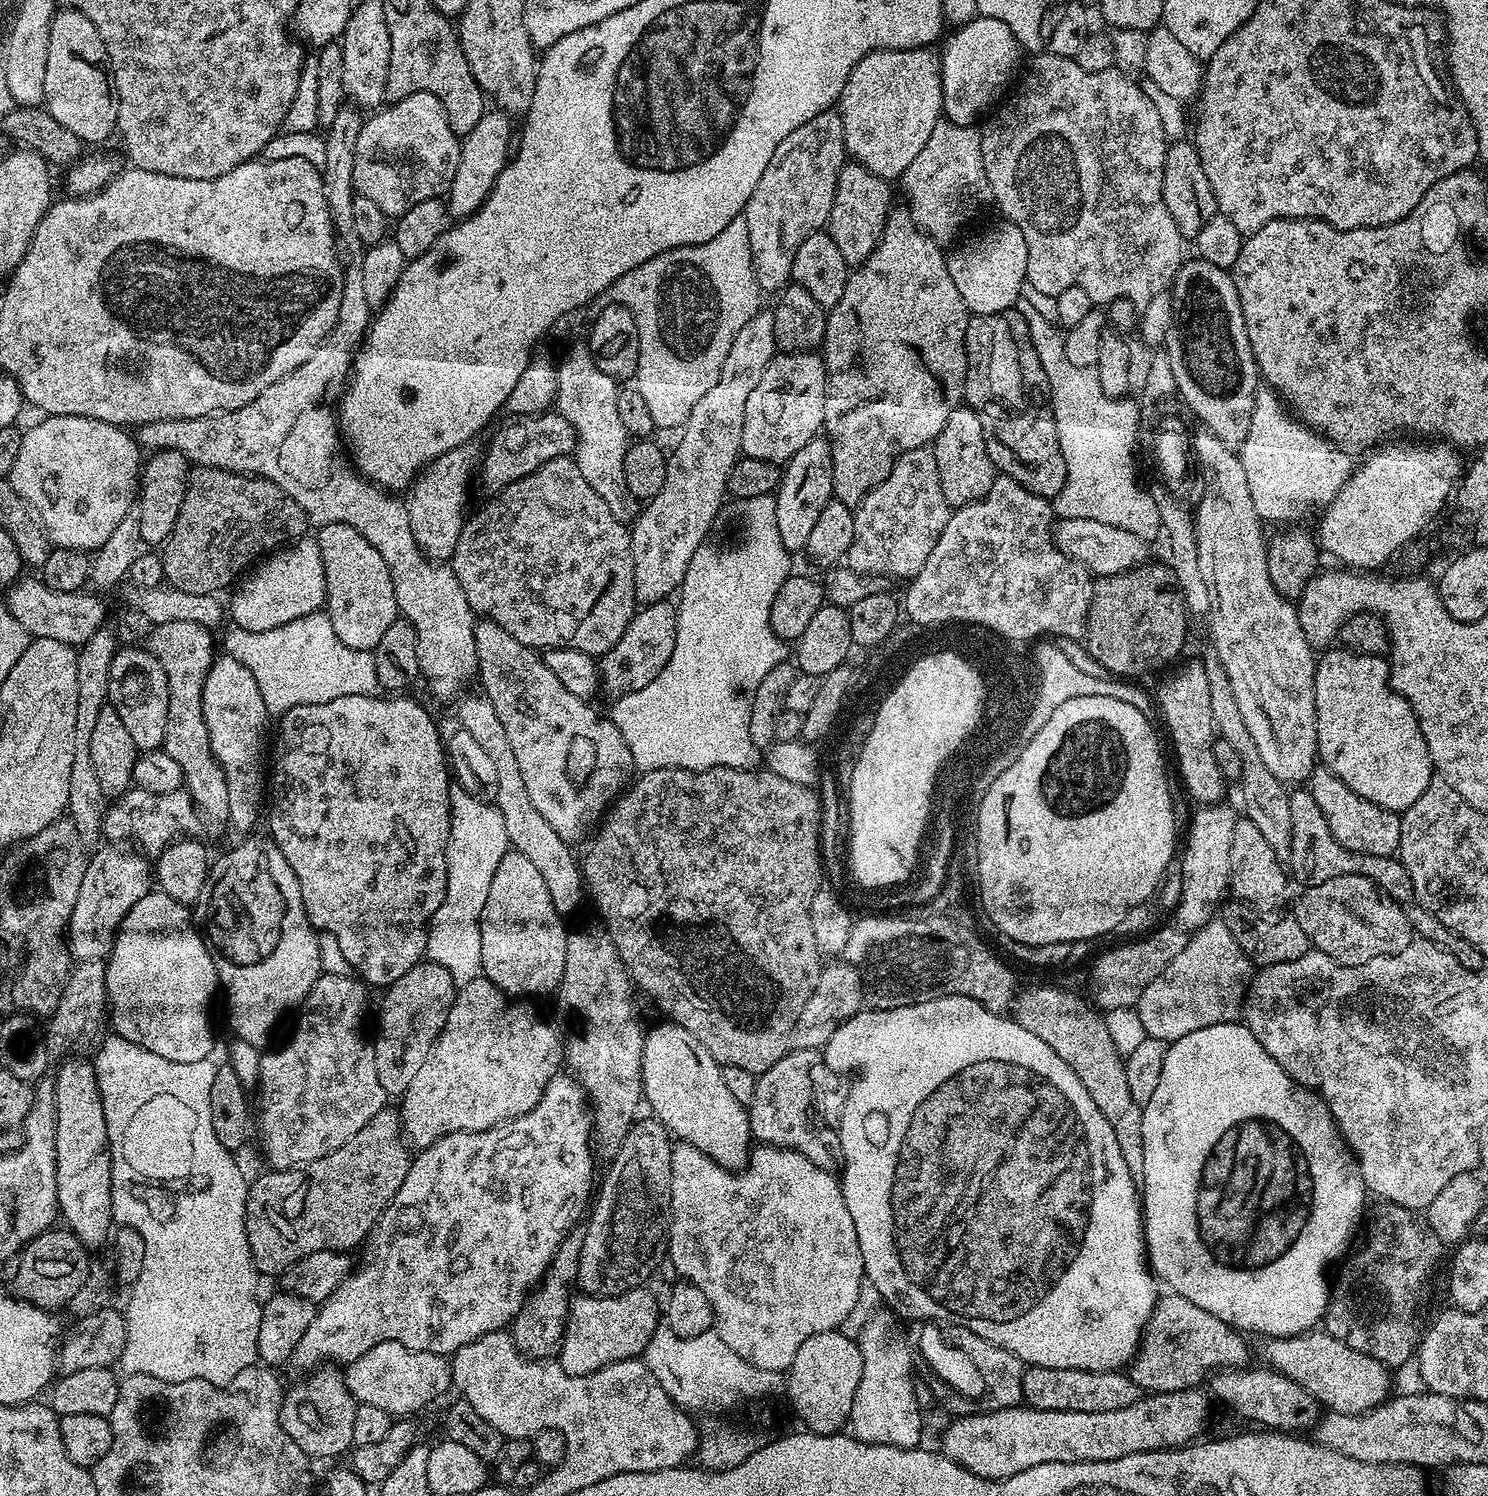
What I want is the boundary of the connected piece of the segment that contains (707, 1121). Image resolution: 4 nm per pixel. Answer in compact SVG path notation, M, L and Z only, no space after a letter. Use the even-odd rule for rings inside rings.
M663 1022L644 1032L642 1046L643 1099L652 1107L651 1115L659 1120L677 1141L702 1150L723 1168L739 1170L748 1162L754 1147L748 1109L730 1094L722 1082L721 1064L682 1026Z

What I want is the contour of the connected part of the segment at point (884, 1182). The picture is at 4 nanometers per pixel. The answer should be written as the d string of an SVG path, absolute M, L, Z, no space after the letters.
M943 996L934 998L930 1002L911 1004L901 1008L877 1008L857 1012L855 1016L836 1027L834 1034L822 1049L822 1064L832 1072L852 1072L857 1068L860 1071L861 1082L876 1091L876 1121L873 1122L872 1128L874 1131L880 1132L880 1141L877 1142L876 1148L872 1148L872 1140L868 1136L859 1136L856 1132L841 1134L840 1148L844 1151L844 1176L842 1175L840 1180L840 1188L846 1198L846 1210L850 1210L850 1218L854 1218L854 1230L858 1230L858 1246L862 1250L864 1274L874 1282L881 1301L895 1312L897 1317L903 1318L905 1321L940 1320L939 1322L944 1324L961 1324L963 1328L969 1328L974 1334L1010 1350L1019 1360L1023 1360L1025 1365L1037 1364L1038 1366L1073 1368L1074 1370L1115 1372L1123 1369L1131 1361L1139 1349L1144 1328L1148 1325L1148 1319L1158 1299L1158 1291L1156 1292L1158 1284L1146 1259L1142 1200L1138 1195L1138 1184L1133 1180L1125 1160L1122 1159L1122 1150L1118 1150L1118 1138L1114 1138L1114 1130L1110 1126L1110 1122L1106 1122L1102 1110L1098 1110L1098 1106L1094 1106L1090 1094L1086 1094L1086 1086L1082 1086L1082 1082L1078 1082L1078 1074L1074 1074L1074 1070L1070 1070L1070 1066L1066 1066L1066 1062L1062 1062L1062 1058L1058 1058L1058 1054L1054 1054L1054 1050L1050 1050L1050 1046L1046 1046L1046 1042L1042 1042L1042 1038L1030 1034L1030 1030L1022 1030L1022 1026L1018 1026L1016 1021L1007 1015L986 1010L981 1004L974 1002L974 998Z

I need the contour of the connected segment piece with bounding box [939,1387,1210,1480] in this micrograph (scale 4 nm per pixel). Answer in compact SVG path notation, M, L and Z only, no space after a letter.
M1199 1387L1187 1388L1181 1392L1157 1392L1145 1395L1134 1406L1126 1406L1122 1410L1102 1410L1087 1412L1086 1410L1038 1410L1027 1406L1014 1408L998 1408L986 1412L975 1411L971 1414L960 1414L949 1426L941 1438L939 1447L944 1455L954 1463L970 1470L970 1474L978 1474L983 1480L1009 1480L1022 1470L1030 1470L1030 1466L1039 1464L1077 1464L1078 1462L1106 1462L1114 1458L1126 1458L1139 1452L1159 1452L1187 1446L1197 1439L1196 1436L1208 1424L1207 1391L1200 1392Z

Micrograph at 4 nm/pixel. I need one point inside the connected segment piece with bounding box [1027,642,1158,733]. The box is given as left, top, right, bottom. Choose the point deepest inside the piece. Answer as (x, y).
(1062, 679)

